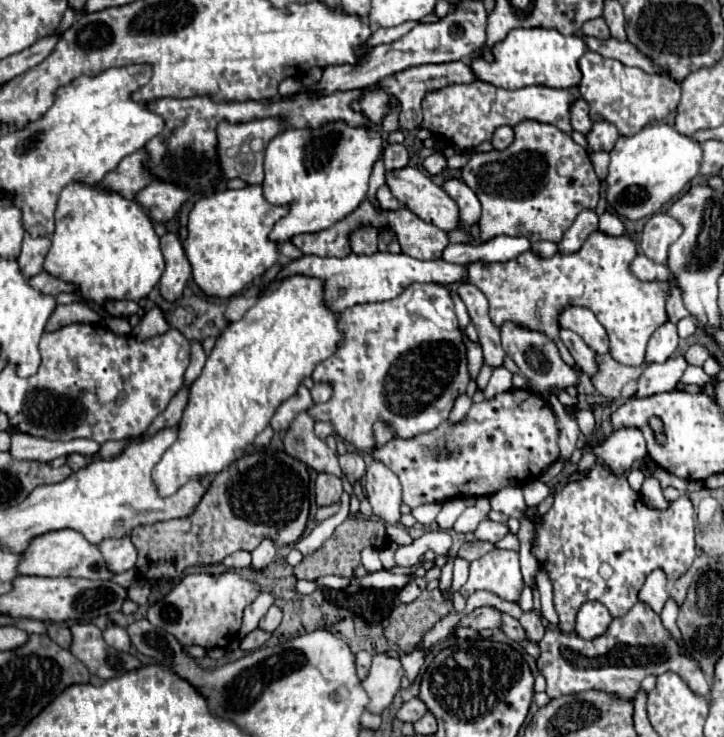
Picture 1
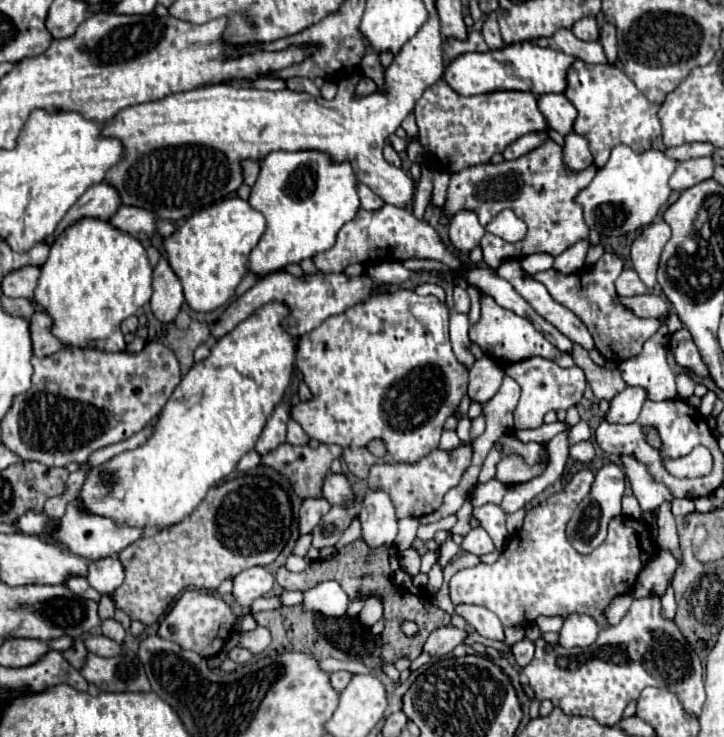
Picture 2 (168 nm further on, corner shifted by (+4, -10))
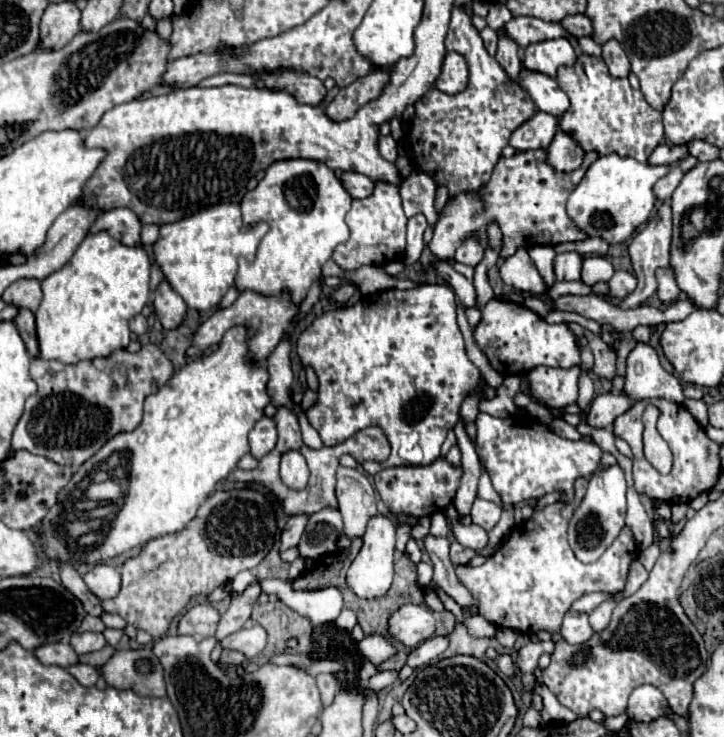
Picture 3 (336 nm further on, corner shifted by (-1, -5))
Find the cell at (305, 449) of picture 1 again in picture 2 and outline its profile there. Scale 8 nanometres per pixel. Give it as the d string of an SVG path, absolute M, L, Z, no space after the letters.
M328 475L324 479L324 485L322 485L322 495L332 505L338 505L338 503L344 503L346 499L354 497L354 491L352 491L352 487L344 475Z

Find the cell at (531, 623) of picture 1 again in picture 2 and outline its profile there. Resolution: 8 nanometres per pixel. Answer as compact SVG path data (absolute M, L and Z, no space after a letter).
M524 637L522 641L518 641L518 643L512 645L512 653L516 657L516 663L520 667L526 667L532 661L532 657L534 657L534 641L530 641L528 637Z

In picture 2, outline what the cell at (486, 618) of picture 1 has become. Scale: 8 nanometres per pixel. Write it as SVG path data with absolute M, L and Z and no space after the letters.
M440 627L436 631L430 633L426 645L424 645L424 651L430 653L430 655L446 655L450 653L456 645L460 645L460 641L464 641L468 637L468 633L464 629L458 629L458 627Z

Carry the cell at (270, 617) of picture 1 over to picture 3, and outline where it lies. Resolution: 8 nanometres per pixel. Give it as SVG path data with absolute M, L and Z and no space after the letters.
M253 626L253 628L243 628L227 638L223 638L221 648L229 648L229 650L237 650L241 652L245 658L253 658L257 656L265 644L267 644L267 632L261 626Z

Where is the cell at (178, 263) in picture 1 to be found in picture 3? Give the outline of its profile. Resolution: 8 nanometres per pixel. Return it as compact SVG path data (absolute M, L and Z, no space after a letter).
M165 280L159 284L159 288L153 294L153 308L165 330L177 328L187 314L185 300L177 292L173 292L173 288Z

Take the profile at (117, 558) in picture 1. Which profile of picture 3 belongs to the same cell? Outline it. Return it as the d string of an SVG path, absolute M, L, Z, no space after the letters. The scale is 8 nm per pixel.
M97 564L93 566L83 582L87 584L87 588L99 598L99 600L109 600L115 598L119 594L121 588L121 574L117 568L109 566L109 564Z

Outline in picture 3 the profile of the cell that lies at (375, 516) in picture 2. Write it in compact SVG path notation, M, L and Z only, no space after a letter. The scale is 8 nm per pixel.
M377 514L367 524L363 546L347 570L347 586L359 598L379 598L387 594L393 580L393 554L395 554L395 526L389 518Z

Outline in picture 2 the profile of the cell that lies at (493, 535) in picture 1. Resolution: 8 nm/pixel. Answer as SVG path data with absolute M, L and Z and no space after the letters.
M478 527L478 529L472 529L472 531L464 537L462 549L480 557L480 555L486 555L486 553L494 551L494 543L492 543L490 535L488 535L482 527Z

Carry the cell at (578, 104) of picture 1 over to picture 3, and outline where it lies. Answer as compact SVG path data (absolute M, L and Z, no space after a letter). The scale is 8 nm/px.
M523 68L519 74L519 86L531 96L535 106L547 114L553 114L559 118L569 108L567 94L547 74Z

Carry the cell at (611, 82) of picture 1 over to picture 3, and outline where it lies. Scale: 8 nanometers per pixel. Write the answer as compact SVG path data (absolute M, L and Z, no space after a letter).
M581 54L573 66L561 66L555 76L561 90L569 96L569 110L559 118L559 130L569 134L585 152L595 150L601 156L619 154L645 162L663 138L661 112L651 108L639 90L629 86L627 78L611 78L603 58Z

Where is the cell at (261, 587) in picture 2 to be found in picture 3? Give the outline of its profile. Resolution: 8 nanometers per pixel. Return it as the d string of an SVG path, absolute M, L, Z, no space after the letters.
M253 582L243 594L231 596L231 606L227 608L227 612L219 620L217 640L221 640L221 638L225 638L245 626L245 622L251 616L251 606L257 602L259 594L261 594L261 588L257 582Z

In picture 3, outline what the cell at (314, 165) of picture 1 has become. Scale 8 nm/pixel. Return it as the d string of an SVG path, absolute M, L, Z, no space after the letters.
M281 160L271 164L257 188L241 200L243 224L267 222L269 232L263 236L255 260L237 272L235 288L239 292L257 290L257 294L289 290L293 302L301 304L313 282L321 280L321 266L331 258L335 246L349 240L345 214L351 200L337 174L321 162Z

